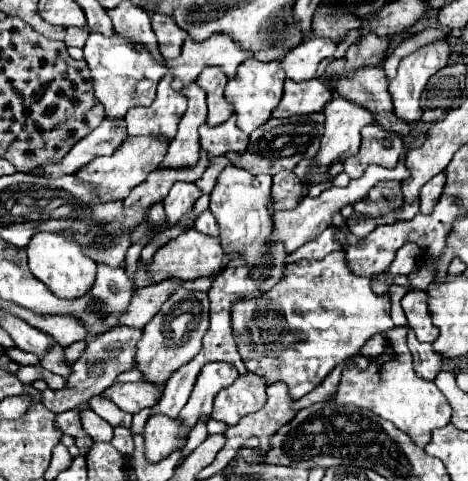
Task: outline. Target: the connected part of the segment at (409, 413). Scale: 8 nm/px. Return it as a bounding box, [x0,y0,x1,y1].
[335,327,451,447]

